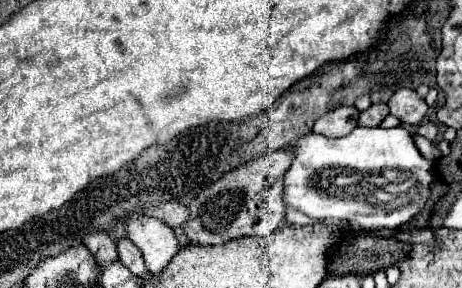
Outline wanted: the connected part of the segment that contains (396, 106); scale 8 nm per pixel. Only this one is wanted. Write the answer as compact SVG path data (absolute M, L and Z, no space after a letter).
M400 88L394 92L394 96L388 100L390 114L396 116L402 124L418 126L428 110L426 102L410 88Z

